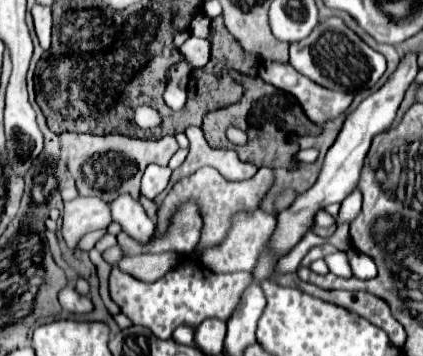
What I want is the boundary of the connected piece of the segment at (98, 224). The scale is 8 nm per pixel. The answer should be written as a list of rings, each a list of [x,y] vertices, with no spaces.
[[[77,196],[65,202],[63,212],[63,238],[69,248],[77,248],[79,240],[99,228],[107,228],[113,222],[109,204],[97,196]]]

